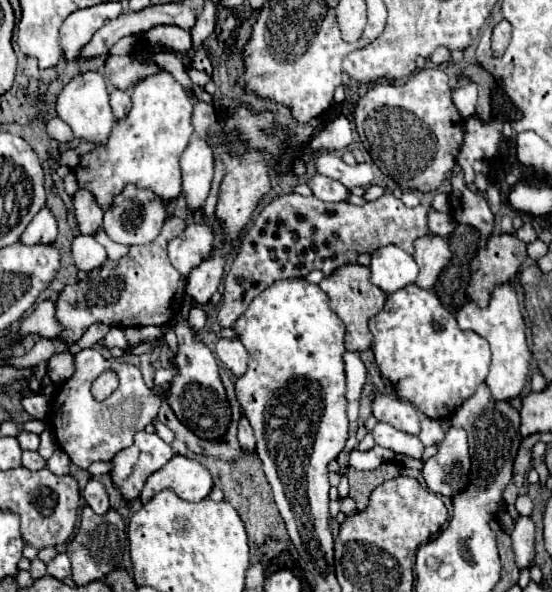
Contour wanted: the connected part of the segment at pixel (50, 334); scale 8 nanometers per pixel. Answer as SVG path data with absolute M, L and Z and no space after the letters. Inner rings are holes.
M43 300L35 306L35 310L23 318L21 334L39 334L43 338L55 338L61 334L61 324L55 318L53 302Z

